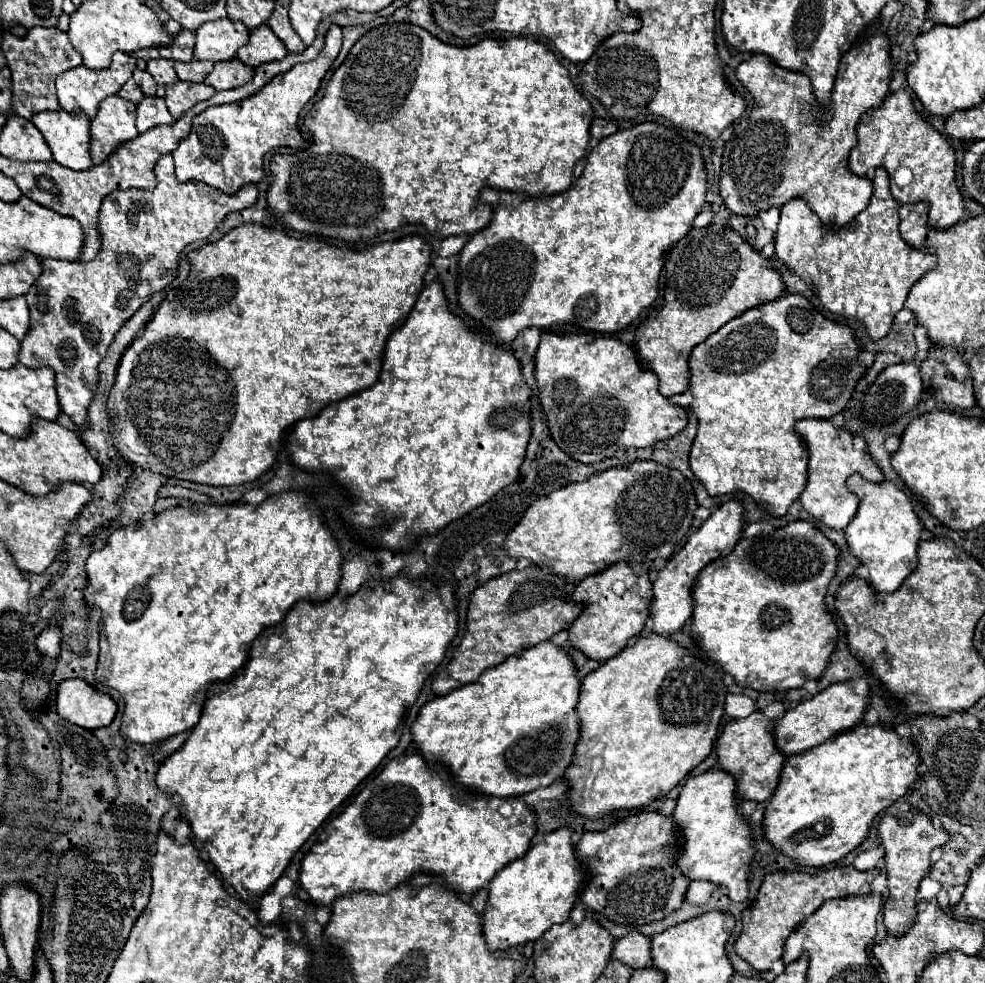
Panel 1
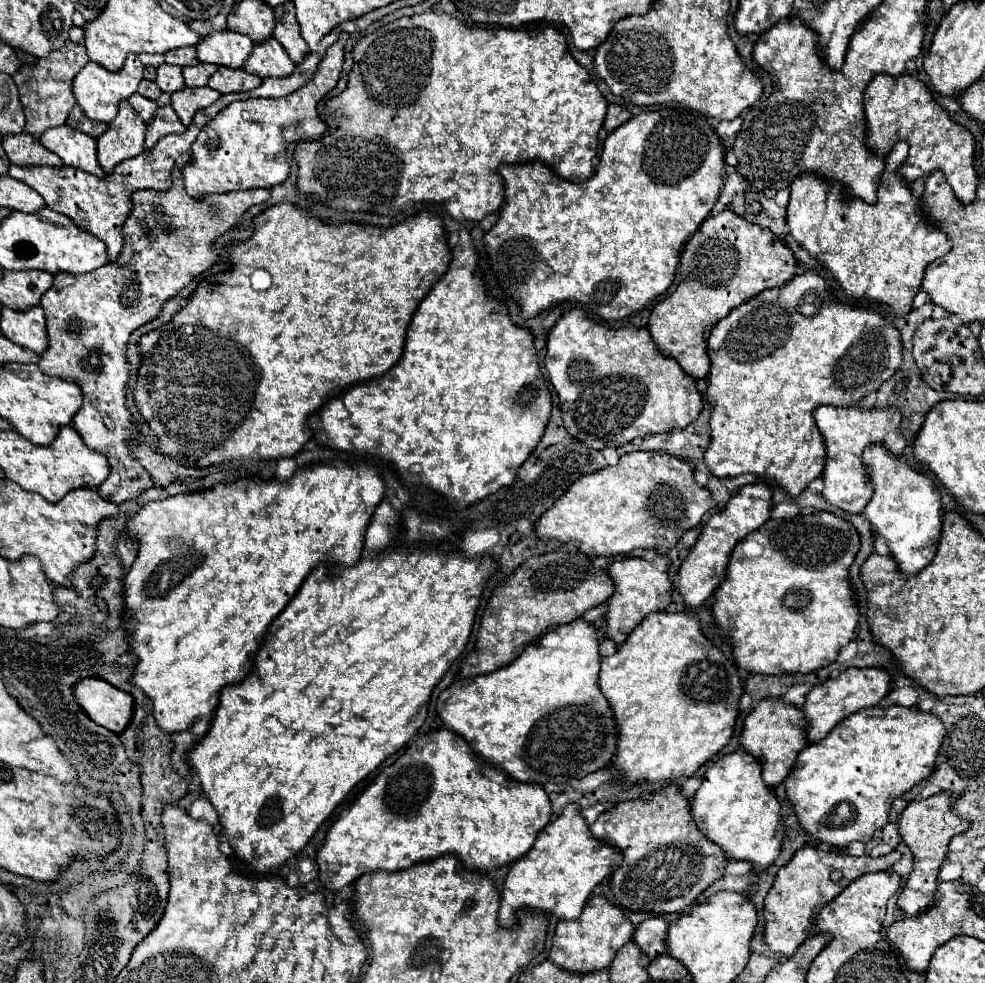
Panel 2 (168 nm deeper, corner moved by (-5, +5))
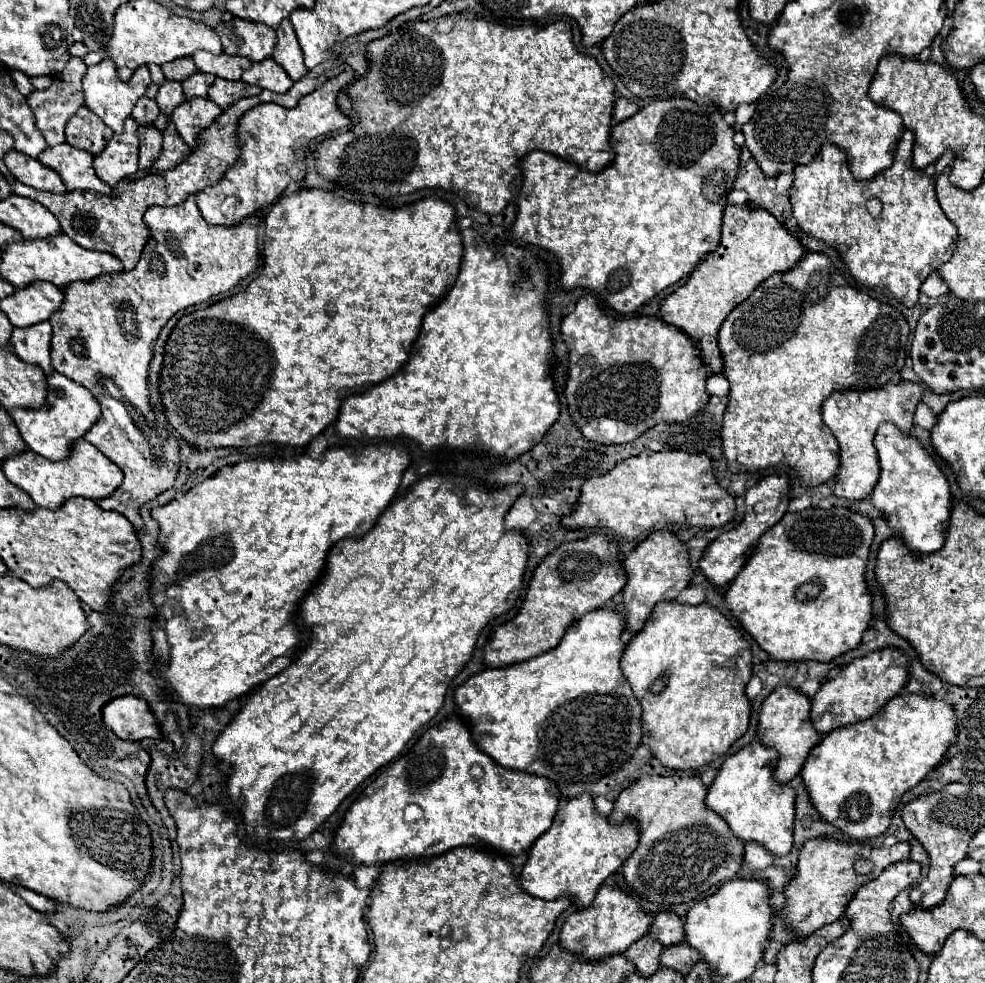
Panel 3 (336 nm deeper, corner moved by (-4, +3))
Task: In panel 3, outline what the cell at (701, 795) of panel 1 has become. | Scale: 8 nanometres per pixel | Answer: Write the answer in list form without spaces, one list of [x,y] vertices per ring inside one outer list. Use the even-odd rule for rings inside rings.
[[[753,741],[725,759],[719,775],[707,793],[707,807],[713,807],[745,843],[757,841],[771,855],[787,855],[793,847],[793,819],[797,791],[791,785],[775,781],[773,771],[777,767],[779,753],[769,745]]]

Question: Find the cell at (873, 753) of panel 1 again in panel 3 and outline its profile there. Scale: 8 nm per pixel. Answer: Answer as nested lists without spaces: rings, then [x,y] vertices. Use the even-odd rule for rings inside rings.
[[[919,693],[893,697],[877,715],[827,733],[811,751],[801,777],[817,813],[853,839],[883,835],[903,793],[921,783],[957,739],[951,703]]]

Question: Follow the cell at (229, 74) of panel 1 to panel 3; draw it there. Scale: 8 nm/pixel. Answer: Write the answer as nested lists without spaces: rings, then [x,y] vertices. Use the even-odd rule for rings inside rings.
[[[215,79],[215,83],[209,89],[209,99],[219,105],[223,111],[229,109],[233,103],[237,103],[243,97],[253,97],[261,93],[261,89],[257,89],[255,85],[245,85],[243,81],[221,81]]]

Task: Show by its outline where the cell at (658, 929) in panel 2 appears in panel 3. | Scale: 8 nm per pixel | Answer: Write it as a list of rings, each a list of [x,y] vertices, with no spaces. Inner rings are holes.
[[[665,909],[665,911],[659,911],[655,915],[655,921],[649,929],[651,935],[655,935],[665,947],[669,945],[675,945],[675,943],[681,943],[685,939],[685,927],[683,927],[683,919],[673,913],[671,909]]]

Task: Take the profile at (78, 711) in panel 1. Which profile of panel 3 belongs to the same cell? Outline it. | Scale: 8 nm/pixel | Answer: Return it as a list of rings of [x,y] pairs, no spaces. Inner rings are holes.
[[[119,697],[103,709],[105,723],[121,739],[161,739],[159,723],[141,697]]]

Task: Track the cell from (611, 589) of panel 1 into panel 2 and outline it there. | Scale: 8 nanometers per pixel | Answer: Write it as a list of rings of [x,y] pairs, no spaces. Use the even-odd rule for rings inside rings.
[[[658,555],[654,561],[646,561],[642,557],[628,557],[620,561],[612,561],[606,567],[608,577],[614,583],[614,593],[606,601],[604,613],[604,633],[616,645],[622,645],[632,629],[650,613],[664,611],[672,601],[672,583],[668,579],[668,565],[670,559]]]

